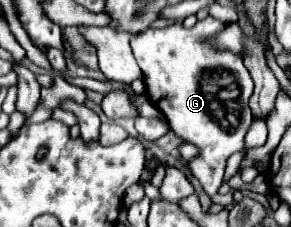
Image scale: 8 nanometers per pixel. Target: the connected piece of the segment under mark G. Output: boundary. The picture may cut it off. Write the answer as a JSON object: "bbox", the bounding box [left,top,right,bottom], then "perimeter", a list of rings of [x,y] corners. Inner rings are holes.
{"bbox":[130,17,252,197],"perimeter":[[[206,17],[192,29],[182,25],[146,29],[130,41],[134,57],[142,69],[150,103],[164,113],[170,131],[178,139],[198,147],[198,155],[188,161],[188,167],[210,197],[218,193],[228,157],[238,151],[244,151],[246,155],[244,137],[252,123],[248,107],[252,77],[240,55],[232,51],[218,51],[210,45],[210,39],[214,39],[220,29],[224,29],[224,23]]]}

